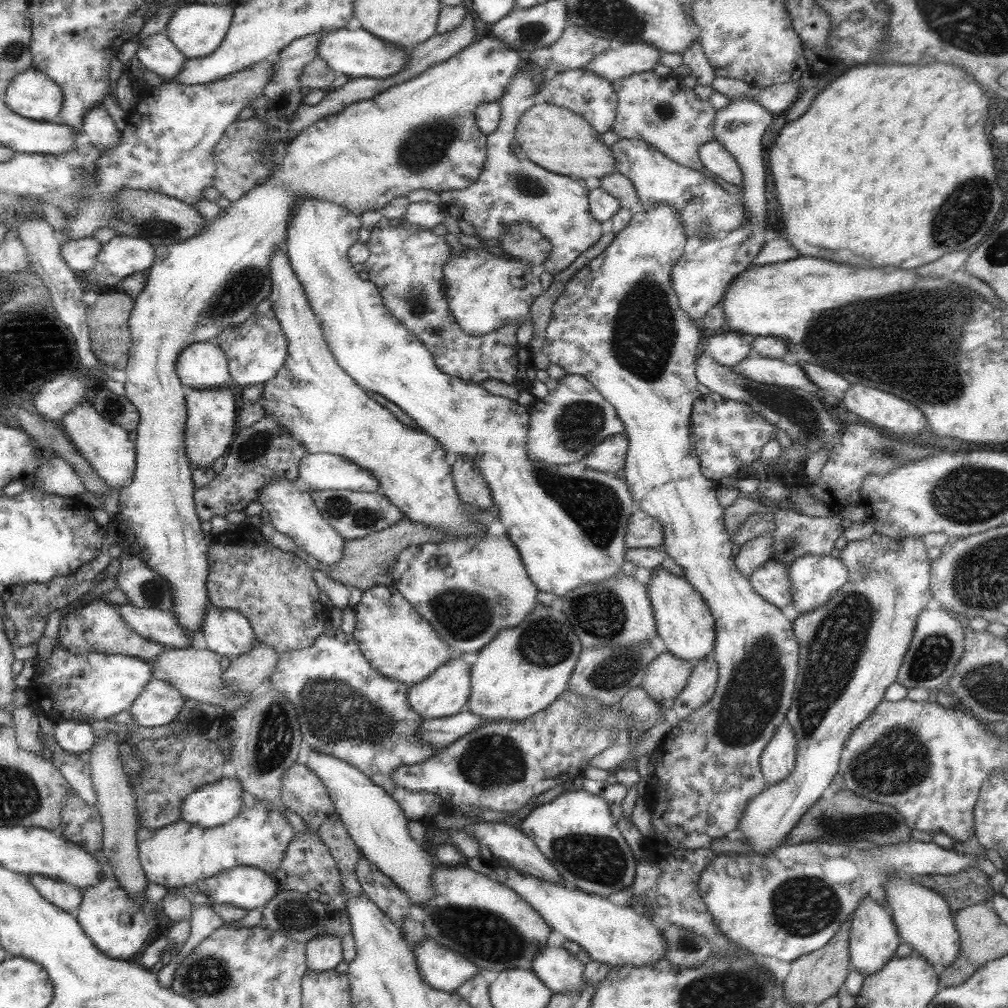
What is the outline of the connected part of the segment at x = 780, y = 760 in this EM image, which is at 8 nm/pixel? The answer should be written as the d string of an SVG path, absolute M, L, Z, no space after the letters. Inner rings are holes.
M784 722L768 741L759 761L763 778L768 786L777 784L790 775L795 768L796 753L794 729L788 722Z

